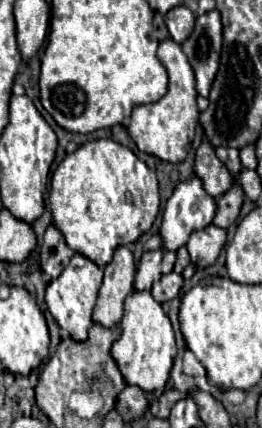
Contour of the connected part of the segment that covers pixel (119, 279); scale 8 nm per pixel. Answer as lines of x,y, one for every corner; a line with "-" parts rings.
126,246
116,248
112,262
104,268
104,282
98,292
92,320
104,328
114,328
122,320
124,300
134,292
136,264

